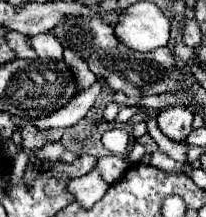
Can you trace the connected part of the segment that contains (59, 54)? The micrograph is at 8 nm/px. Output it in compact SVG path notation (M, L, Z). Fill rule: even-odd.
M41 33L31 37L33 49L41 59L63 59L63 47L57 43L57 39L49 33Z

